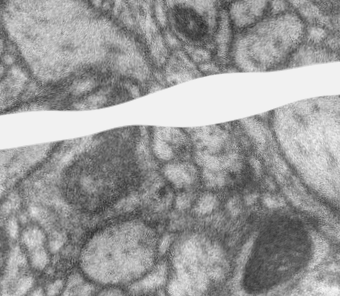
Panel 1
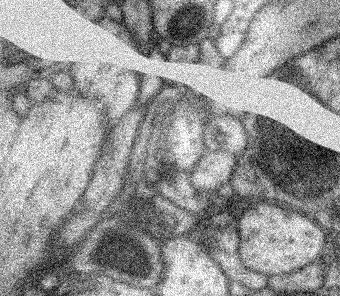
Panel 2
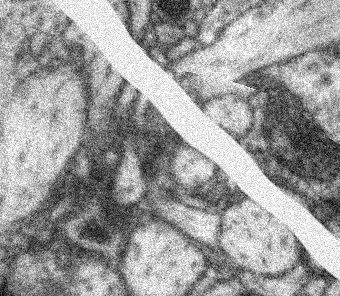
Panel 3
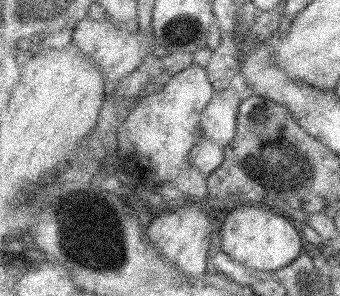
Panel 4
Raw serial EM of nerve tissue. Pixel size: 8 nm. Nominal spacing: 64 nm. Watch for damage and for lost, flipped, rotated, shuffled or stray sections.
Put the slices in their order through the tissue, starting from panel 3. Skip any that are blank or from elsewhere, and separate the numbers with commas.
3, 2, 1, 4

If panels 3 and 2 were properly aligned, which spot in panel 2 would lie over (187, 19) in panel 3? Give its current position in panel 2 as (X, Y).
(200, 33)

